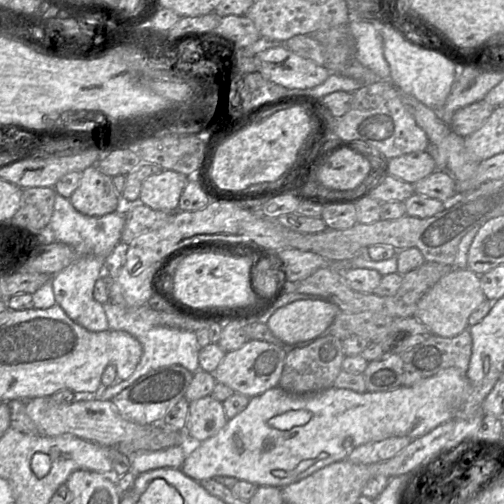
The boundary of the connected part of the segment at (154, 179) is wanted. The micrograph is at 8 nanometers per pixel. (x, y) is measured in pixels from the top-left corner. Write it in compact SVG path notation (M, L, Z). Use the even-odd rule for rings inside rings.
M173 170L151 175L142 183L139 202L154 210L175 212L190 178Z

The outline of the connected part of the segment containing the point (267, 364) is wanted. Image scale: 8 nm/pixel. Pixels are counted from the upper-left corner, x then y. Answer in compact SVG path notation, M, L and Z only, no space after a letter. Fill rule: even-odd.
M249 339L239 349L226 352L213 375L216 382L223 383L235 392L251 398L279 386L286 355L284 349L273 343Z

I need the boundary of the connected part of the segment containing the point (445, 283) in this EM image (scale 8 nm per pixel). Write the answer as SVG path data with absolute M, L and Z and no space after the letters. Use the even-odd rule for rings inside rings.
M468 268L453 269L421 297L414 317L428 327L433 335L454 337L468 329L469 316L485 300L479 275Z

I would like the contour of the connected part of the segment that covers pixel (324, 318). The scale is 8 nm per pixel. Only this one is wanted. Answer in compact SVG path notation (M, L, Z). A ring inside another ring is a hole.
M326 299L296 300L274 311L267 325L276 337L289 344L317 340L328 332L338 312Z

